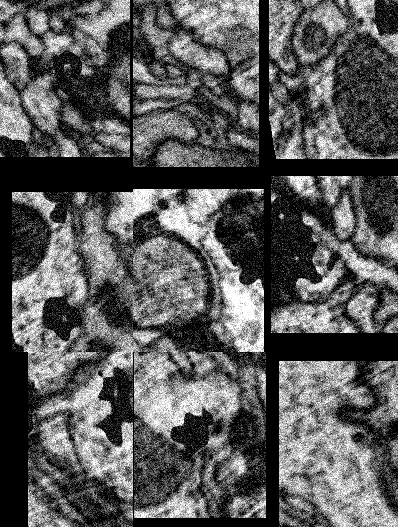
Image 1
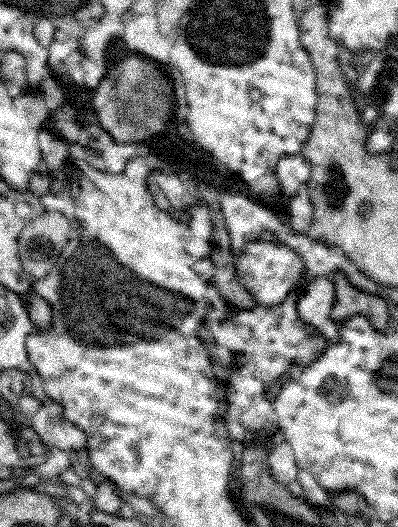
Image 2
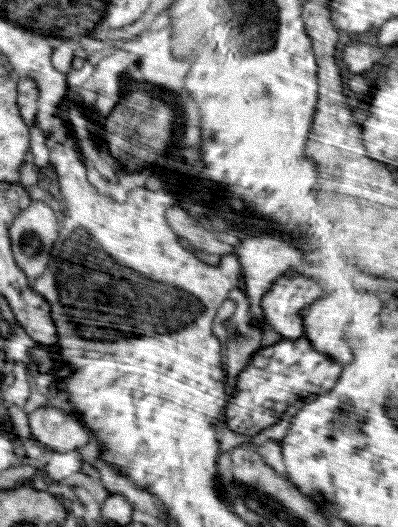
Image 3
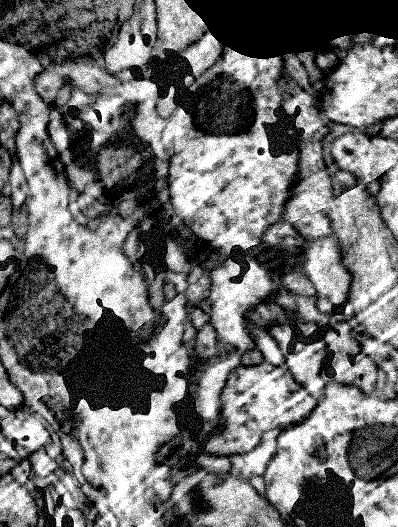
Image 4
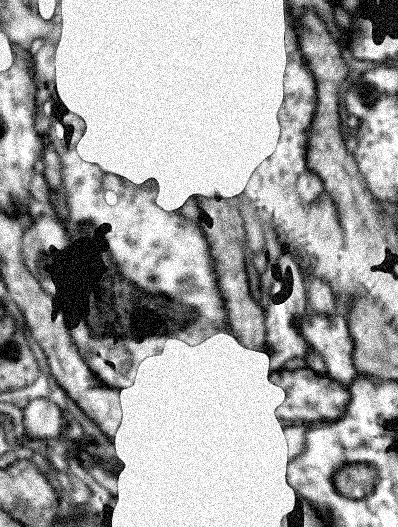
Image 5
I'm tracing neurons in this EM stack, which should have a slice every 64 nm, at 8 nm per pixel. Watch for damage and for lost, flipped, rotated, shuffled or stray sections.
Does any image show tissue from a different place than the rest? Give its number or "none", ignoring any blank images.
none

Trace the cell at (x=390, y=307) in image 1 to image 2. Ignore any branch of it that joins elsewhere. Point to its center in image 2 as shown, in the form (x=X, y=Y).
(x=350, y=302)

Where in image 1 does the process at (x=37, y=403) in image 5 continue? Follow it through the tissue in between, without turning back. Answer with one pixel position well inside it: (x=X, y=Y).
(x=207, y=59)

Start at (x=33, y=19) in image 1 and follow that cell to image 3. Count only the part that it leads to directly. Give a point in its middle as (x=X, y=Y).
(x=61, y=60)

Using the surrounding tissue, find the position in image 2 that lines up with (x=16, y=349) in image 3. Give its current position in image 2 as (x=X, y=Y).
(x=20, y=345)

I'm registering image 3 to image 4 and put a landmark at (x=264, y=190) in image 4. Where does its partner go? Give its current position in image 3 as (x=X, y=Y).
(x=287, y=119)

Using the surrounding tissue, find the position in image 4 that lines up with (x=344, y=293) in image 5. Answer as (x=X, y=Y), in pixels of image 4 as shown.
(x=320, y=307)

